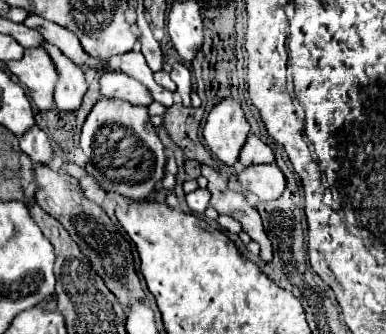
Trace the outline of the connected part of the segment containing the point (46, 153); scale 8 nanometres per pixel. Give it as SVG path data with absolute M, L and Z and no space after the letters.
M34 125L34 129L30 129L30 133L24 133L20 137L20 149L30 155L30 159L34 163L50 163L52 159L52 147L50 141L46 137L46 133Z

